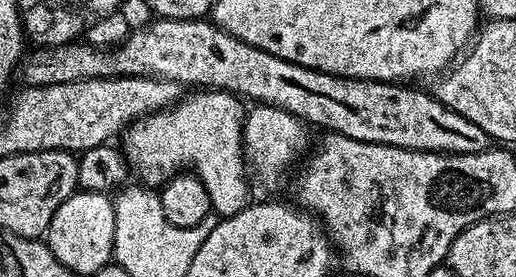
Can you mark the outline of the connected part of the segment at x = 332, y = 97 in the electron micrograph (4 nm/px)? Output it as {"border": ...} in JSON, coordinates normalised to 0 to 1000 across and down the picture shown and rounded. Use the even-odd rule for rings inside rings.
{"border":[[[328,61],[295,69],[281,105],[258,101],[238,155],[215,177],[190,177],[169,155],[141,155],[78,170],[62,188],[56,188],[35,238],[35,292],[39,278],[37,303],[47,314],[118,307],[138,292],[159,292],[165,278],[298,278],[345,292],[357,314],[399,307],[391,314],[453,336],[488,372],[529,379],[581,426],[599,455],[622,451],[628,473],[661,480],[678,502],[709,516],[808,538],[820,552],[932,552],[950,534],[946,480],[934,473],[926,444],[911,444],[911,430],[888,415],[888,401],[872,401],[872,386],[847,365],[835,332],[820,336],[818,325],[798,321],[806,314],[793,314],[783,300],[649,278],[643,264],[595,249],[554,213],[539,213],[484,155],[469,155],[469,141],[446,126],[436,105],[424,105],[403,69],[376,76],[347,76]]]}

